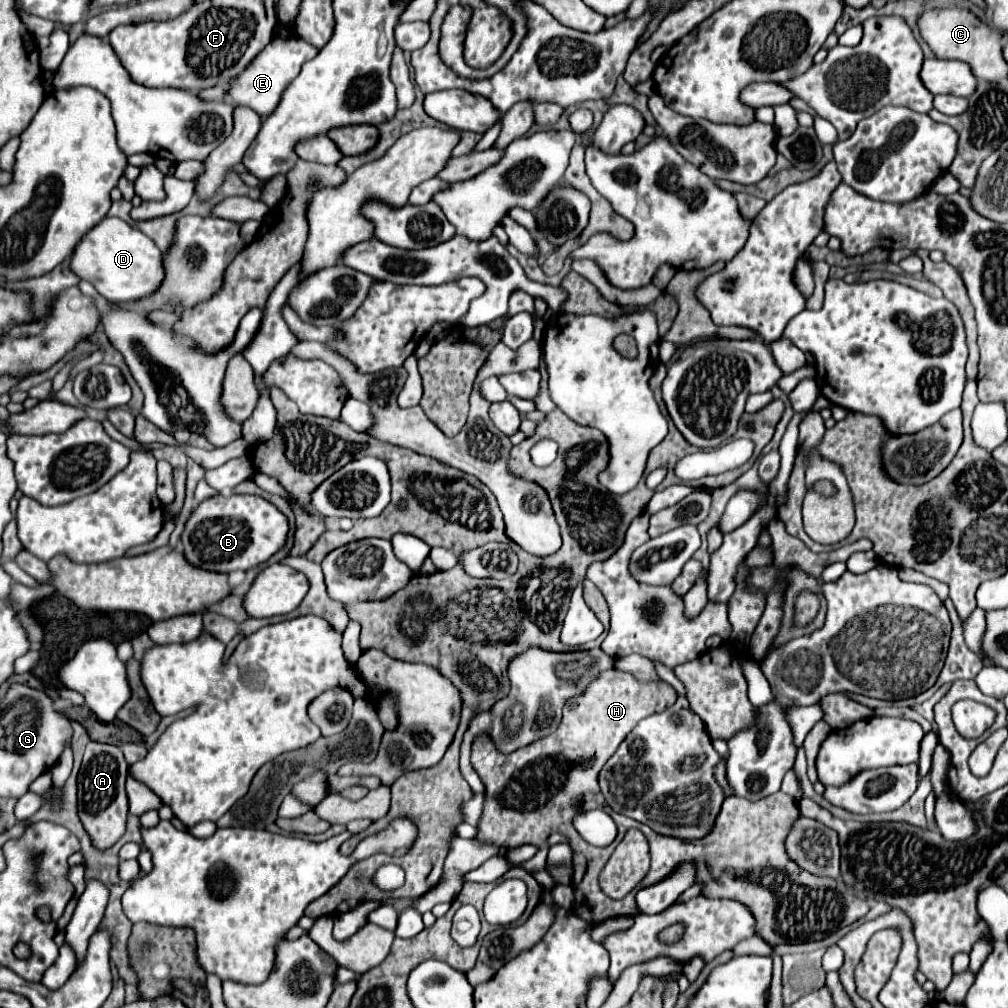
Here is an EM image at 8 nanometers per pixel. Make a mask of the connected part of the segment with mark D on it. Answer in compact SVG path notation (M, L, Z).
M105 217L77 243L69 269L81 281L89 281L101 297L113 303L129 303L155 293L163 281L163 251L139 229L119 217Z

